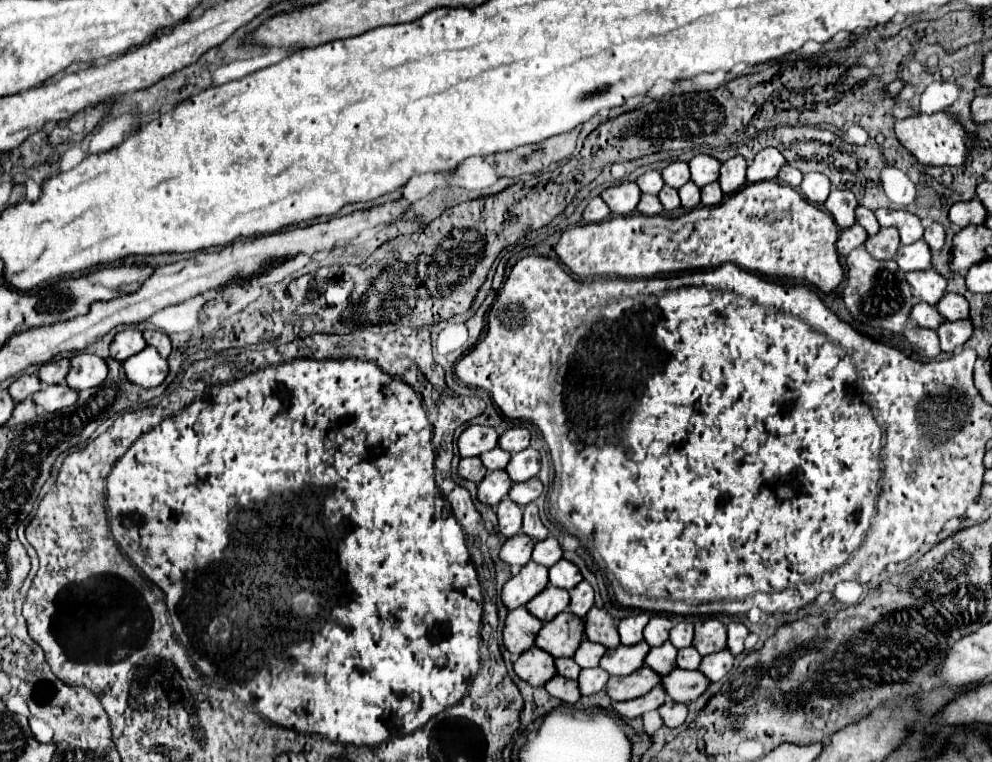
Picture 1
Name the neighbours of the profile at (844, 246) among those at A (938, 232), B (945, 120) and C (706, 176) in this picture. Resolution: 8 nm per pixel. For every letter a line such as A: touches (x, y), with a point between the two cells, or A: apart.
A: apart
B: apart
C: apart

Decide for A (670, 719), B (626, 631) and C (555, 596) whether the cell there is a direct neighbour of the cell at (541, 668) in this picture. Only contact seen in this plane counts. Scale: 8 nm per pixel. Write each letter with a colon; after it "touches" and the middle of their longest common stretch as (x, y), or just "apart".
A: apart
B: apart
C: apart

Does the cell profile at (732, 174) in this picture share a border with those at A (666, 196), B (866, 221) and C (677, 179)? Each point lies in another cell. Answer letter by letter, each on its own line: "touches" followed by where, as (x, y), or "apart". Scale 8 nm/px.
A: apart
B: apart
C: apart

